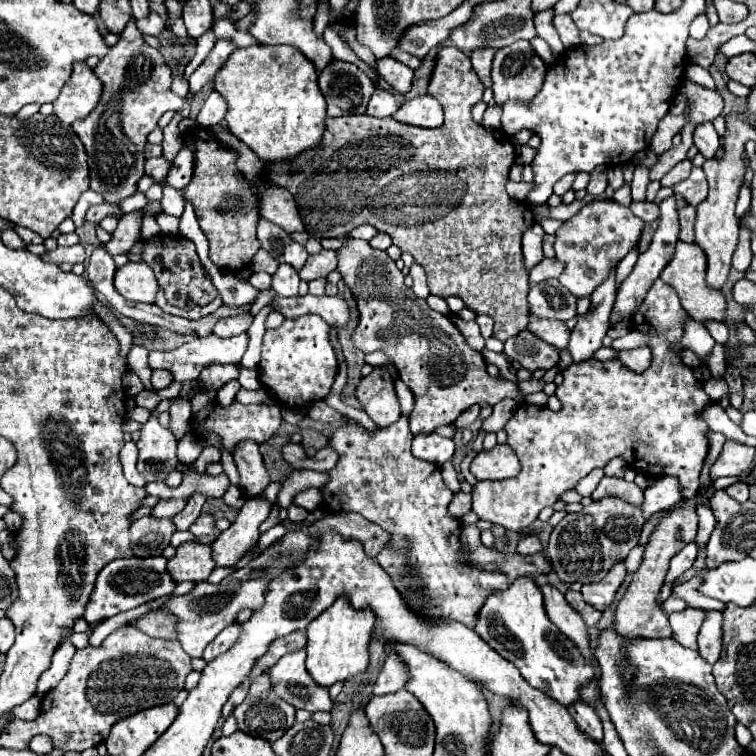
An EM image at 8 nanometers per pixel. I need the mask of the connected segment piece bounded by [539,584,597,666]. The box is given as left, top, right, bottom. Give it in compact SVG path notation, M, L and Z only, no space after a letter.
M541 584L541 594L543 594L543 604L547 610L547 618L571 640L579 646L579 650L583 652L583 656L587 658L587 662L591 666L595 666L597 662L591 656L589 650L589 638L587 638L587 626L581 620L581 616L565 602L565 596L551 584Z

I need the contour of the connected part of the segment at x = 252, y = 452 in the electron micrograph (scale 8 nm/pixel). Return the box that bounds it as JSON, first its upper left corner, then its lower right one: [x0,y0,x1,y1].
[233,442,271,496]

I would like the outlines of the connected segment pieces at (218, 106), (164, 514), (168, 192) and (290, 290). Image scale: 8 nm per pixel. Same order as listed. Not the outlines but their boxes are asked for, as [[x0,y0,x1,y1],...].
[[195,92,227,128],[151,498,187,518],[161,188,185,218],[271,264,299,296]]

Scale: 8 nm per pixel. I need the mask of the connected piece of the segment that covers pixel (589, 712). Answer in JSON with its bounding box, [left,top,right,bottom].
[569,702,603,744]

